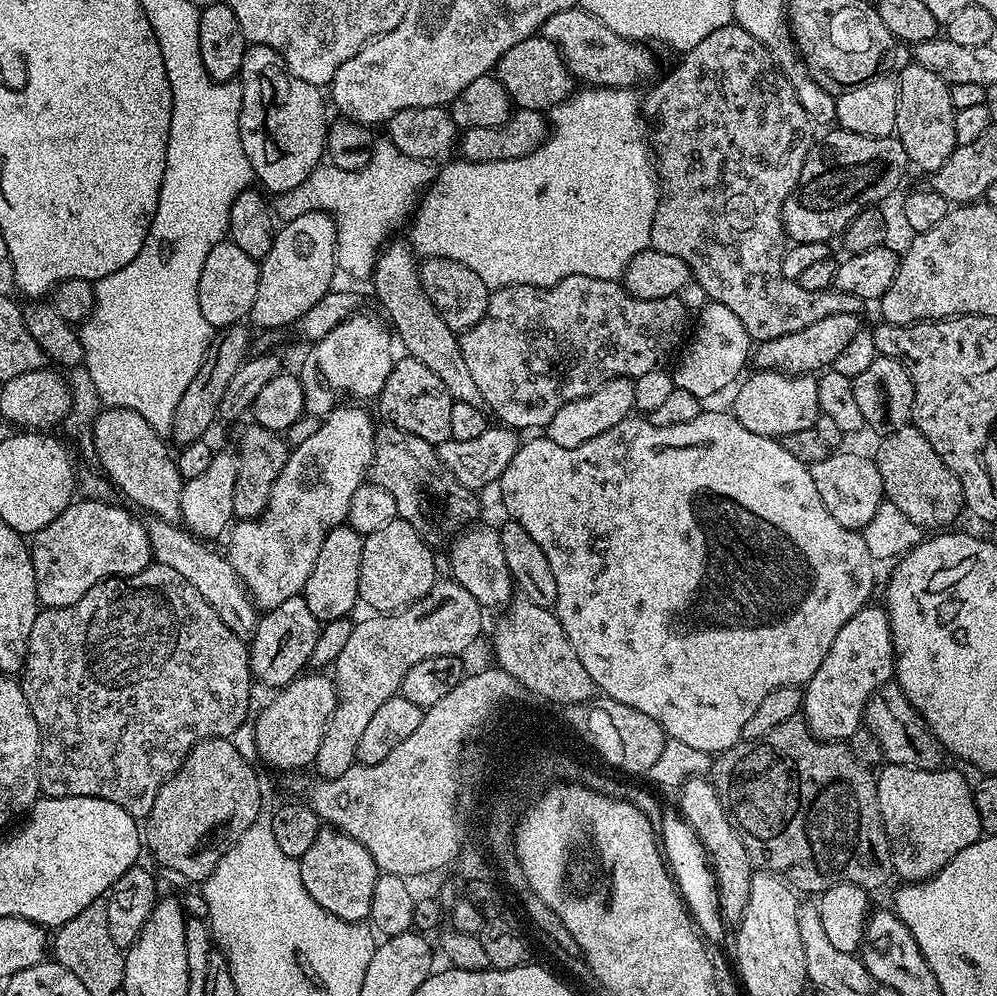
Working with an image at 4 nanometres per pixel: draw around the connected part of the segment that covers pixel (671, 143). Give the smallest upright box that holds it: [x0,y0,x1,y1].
[642,23,862,341]

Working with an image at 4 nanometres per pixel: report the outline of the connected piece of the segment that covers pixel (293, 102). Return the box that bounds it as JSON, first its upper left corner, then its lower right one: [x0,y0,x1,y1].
[238,44,330,194]

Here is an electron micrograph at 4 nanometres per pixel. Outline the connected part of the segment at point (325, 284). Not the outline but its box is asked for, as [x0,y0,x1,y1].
[248,212,338,330]

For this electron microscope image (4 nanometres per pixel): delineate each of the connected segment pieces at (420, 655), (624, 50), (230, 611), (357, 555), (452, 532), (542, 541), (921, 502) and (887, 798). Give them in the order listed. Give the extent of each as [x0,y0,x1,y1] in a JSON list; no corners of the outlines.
[[314,578,482,780],[542,6,656,88],[146,518,258,638],[302,522,364,622],[371,426,480,546],[498,411,876,754],[874,426,965,530],[875,763,981,882]]

